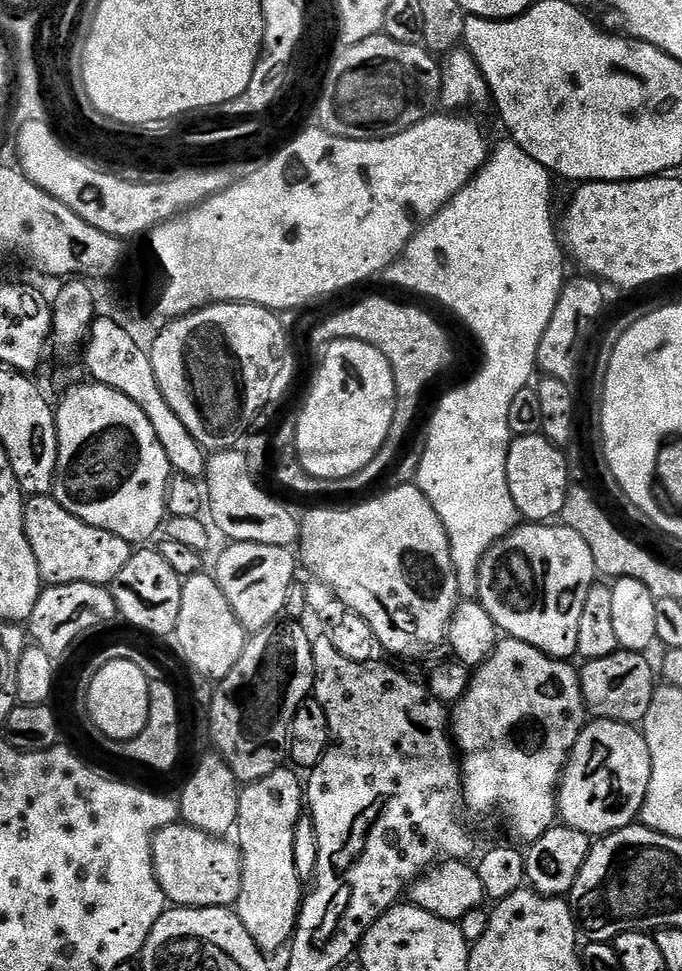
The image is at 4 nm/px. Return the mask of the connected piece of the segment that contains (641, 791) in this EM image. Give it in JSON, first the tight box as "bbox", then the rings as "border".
{"bbox":[556,718,648,838],"border":[[[596,718],[572,741],[568,759],[558,781],[556,807],[567,827],[599,838],[629,827],[648,795],[648,754],[641,733],[627,723]]]}

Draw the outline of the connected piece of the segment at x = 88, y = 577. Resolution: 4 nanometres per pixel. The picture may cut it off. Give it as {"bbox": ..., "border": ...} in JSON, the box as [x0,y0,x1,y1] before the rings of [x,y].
{"bbox":[24,494,133,586],"border":[[[41,494],[31,497],[24,504],[24,537],[38,568],[38,574],[45,585],[73,584],[86,582],[101,586],[111,585],[114,574],[126,566],[132,557],[133,545],[106,530],[91,528],[66,514],[51,495]]]}

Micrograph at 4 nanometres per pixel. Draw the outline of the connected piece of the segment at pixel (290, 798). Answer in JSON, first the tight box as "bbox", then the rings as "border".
{"bbox":[234,767,306,954],"border":[[[278,767],[266,778],[243,785],[236,807],[234,843],[240,856],[240,892],[234,911],[249,940],[264,954],[283,949],[289,943],[302,903],[302,882],[296,875],[293,843],[306,792],[301,777],[299,780],[297,773],[287,767]]]}

